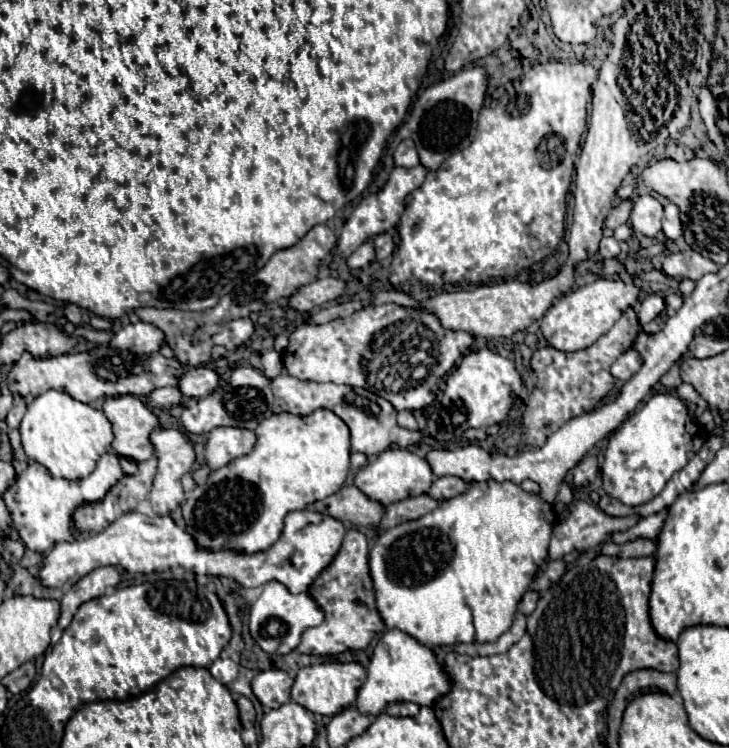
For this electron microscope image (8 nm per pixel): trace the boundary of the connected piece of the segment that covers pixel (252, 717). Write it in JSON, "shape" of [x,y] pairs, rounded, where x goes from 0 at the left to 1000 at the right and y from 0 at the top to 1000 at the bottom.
{"shape":[[[329,930],[326,933],[326,949],[329,949],[329,965],[335,973],[348,973],[348,965],[351,965],[351,952],[348,952],[348,944],[340,933]]]}

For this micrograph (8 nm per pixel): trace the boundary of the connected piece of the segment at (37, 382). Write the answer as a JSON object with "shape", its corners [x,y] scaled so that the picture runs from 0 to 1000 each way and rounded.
{"shape":[[[129,463],[126,468],[115,468],[107,473],[85,473],[63,481],[49,481],[41,473],[33,473],[14,495],[14,521],[19,527],[19,545],[14,548],[8,564],[14,570],[25,570],[36,543],[63,521],[80,521],[96,527],[107,537],[129,537],[134,532],[148,529],[192,529],[198,532],[211,519],[244,516],[244,505],[252,497],[252,489],[241,479],[225,479],[219,471],[209,473],[178,473],[167,468],[156,468],[151,463]]]}

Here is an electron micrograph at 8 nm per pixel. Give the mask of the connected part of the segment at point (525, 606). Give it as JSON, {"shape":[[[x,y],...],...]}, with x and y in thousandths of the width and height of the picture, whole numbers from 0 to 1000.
{"shape":[[[724,789],[719,797],[716,797],[716,805],[711,807],[711,818],[716,818],[719,824],[730,821],[733,813],[735,813],[735,805],[738,805],[738,794],[733,789]]]}

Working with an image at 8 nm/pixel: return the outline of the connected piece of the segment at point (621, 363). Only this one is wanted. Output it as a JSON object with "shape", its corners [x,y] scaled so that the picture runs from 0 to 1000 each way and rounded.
{"shape":[[[864,465],[864,468],[859,468],[859,471],[842,484],[840,500],[842,500],[842,505],[861,508],[861,505],[867,505],[867,503],[878,495],[878,489],[881,489],[878,473],[875,473],[870,465]]]}

